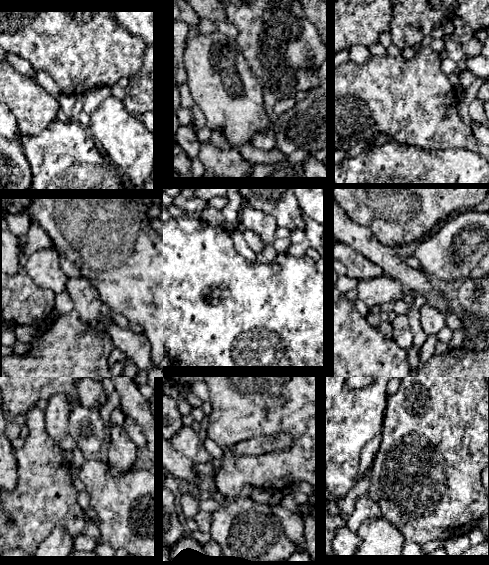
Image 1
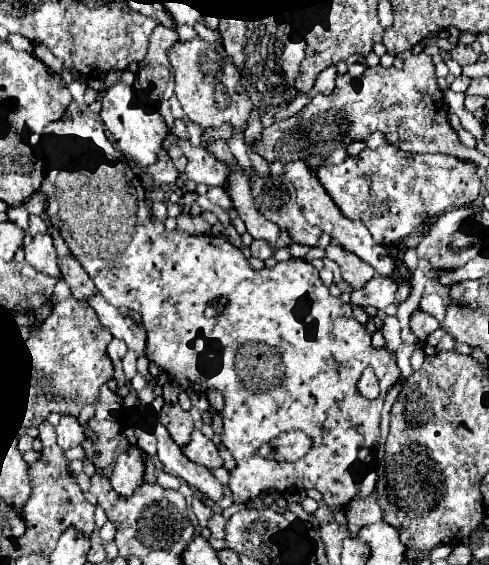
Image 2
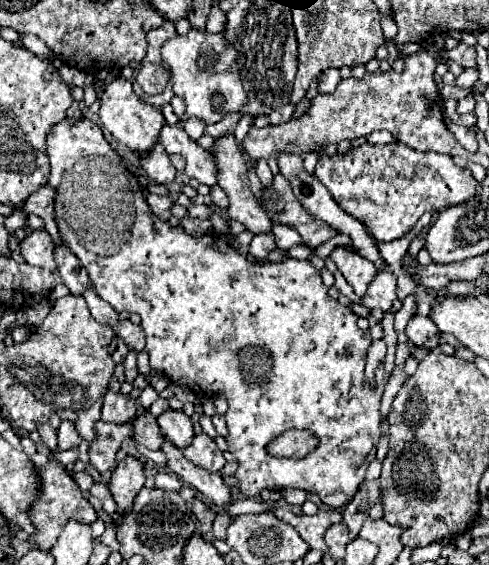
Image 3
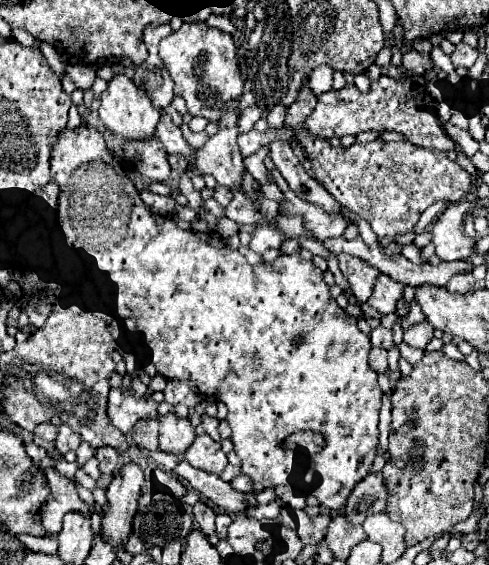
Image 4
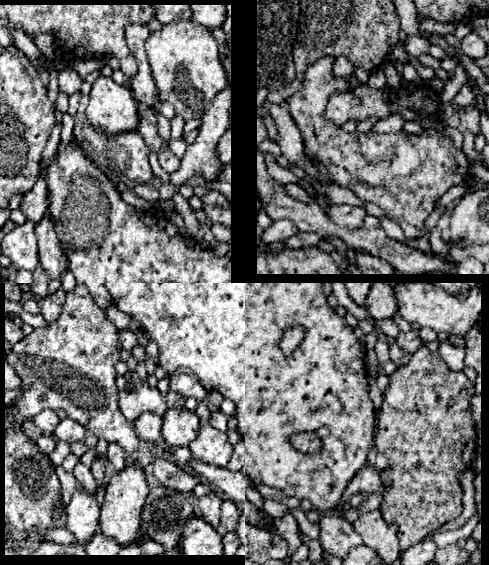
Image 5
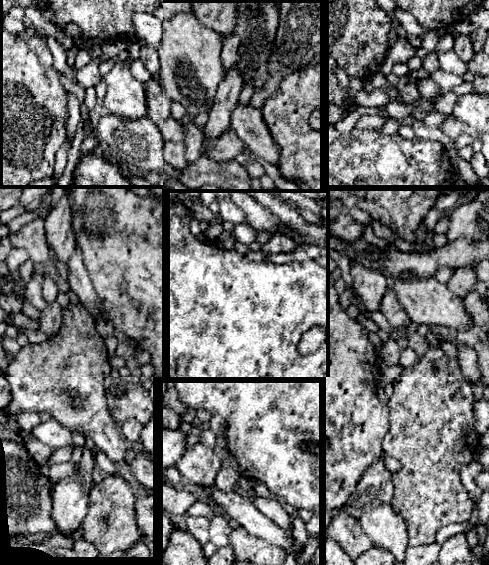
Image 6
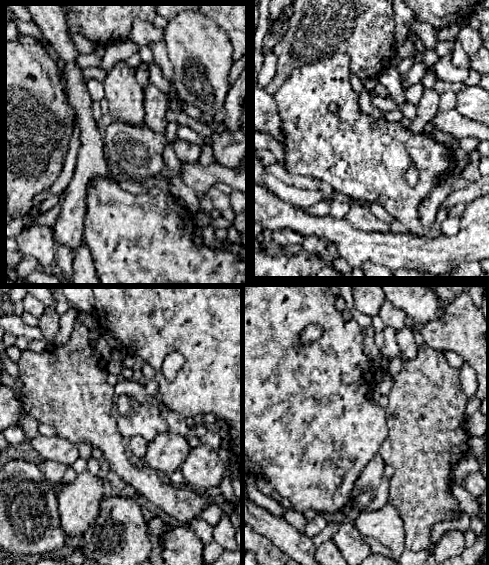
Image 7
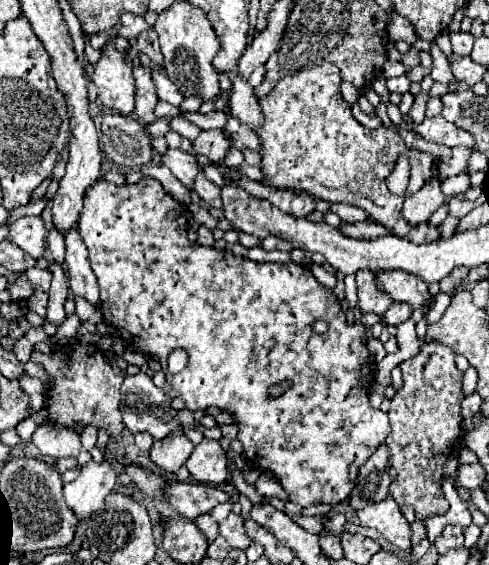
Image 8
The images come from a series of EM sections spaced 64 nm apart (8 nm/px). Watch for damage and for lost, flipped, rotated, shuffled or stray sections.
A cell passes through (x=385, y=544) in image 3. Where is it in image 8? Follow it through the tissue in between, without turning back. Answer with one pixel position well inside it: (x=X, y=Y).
(x=386, y=516)

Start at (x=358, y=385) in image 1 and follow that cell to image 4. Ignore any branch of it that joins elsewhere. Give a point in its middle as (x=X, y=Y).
(x=377, y=358)

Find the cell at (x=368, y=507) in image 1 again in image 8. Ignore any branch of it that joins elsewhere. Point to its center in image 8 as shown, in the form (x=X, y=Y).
(x=373, y=481)

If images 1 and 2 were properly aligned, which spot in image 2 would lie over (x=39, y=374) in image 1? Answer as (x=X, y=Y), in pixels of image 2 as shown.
(x=38, y=363)

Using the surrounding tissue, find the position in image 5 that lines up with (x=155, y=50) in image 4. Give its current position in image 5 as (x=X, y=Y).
(x=141, y=54)

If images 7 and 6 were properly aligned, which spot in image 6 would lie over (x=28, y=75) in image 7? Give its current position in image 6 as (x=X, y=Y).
(x=25, y=65)

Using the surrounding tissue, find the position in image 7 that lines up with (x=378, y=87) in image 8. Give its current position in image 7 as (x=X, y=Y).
(x=388, y=80)

